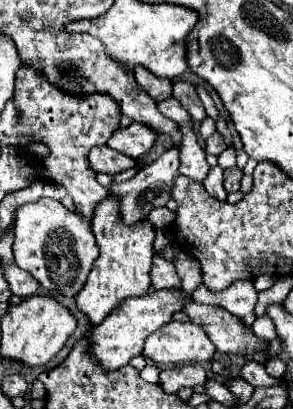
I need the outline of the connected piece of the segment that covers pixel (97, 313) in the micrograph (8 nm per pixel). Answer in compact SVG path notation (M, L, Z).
M109 193L93 211L91 227L95 231L99 243L99 257L93 263L93 271L87 277L87 283L77 293L77 307L89 317L91 325L101 323L109 311L119 307L119 303L127 297L139 297L147 293L151 285L151 261L153 261L153 241L155 227L149 219L137 221L135 225L127 225L121 217L121 197Z

